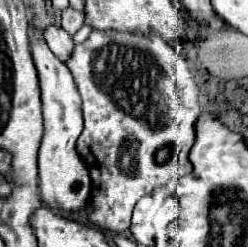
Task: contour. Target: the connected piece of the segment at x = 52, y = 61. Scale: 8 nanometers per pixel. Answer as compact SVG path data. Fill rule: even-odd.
M31 28L31 54L39 76L41 88L41 102L43 102L43 118L45 118L45 134L39 148L39 190L41 198L47 206L73 212L81 210L81 206L89 198L91 178L89 168L85 166L83 158L75 150L75 142L83 130L81 118L81 98L77 94L77 86L69 68L49 50L43 40L39 28Z

